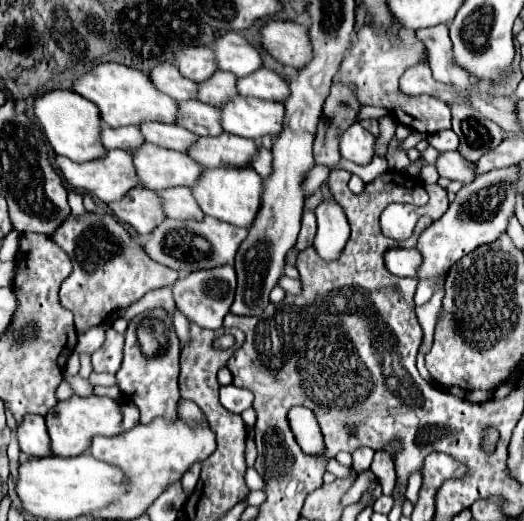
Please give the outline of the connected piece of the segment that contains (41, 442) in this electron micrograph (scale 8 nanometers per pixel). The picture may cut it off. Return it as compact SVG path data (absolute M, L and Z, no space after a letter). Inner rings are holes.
M24 416L24 420L16 424L16 436L18 436L20 450L28 456L44 458L52 454L44 416Z

